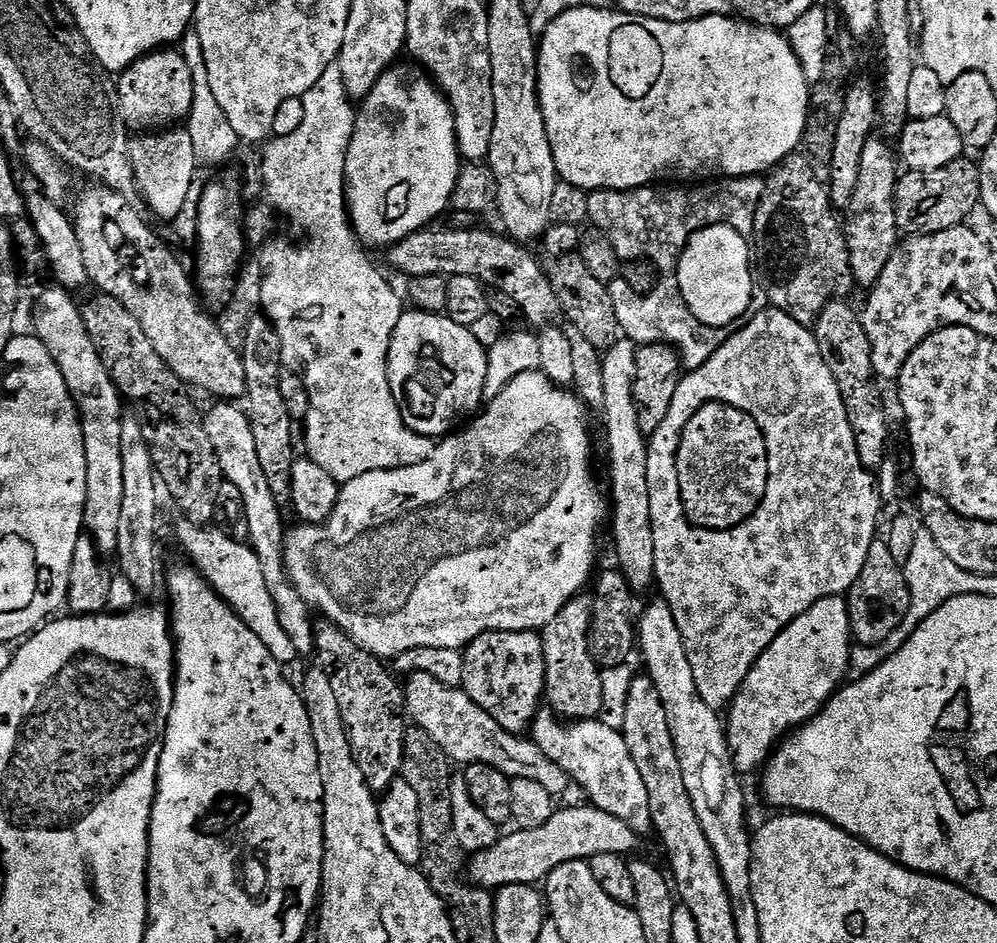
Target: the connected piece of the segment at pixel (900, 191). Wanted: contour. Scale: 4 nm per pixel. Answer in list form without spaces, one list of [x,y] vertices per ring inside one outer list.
[[[961,158],[950,166],[925,172],[905,171],[896,181],[896,226],[901,233],[929,236],[961,227],[980,202],[980,166],[975,159]]]

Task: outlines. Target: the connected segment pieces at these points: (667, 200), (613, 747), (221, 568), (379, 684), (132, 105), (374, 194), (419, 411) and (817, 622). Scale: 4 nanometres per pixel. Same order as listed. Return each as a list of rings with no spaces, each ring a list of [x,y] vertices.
[[[759,175],[720,178],[695,186],[649,186],[627,188],[624,192],[602,188],[588,193],[588,220],[614,242],[623,263],[634,264],[635,281],[630,288],[625,277],[609,284],[621,333],[636,345],[669,344],[680,353],[687,371],[696,371],[721,346],[740,333],[745,323],[732,322],[724,327],[703,325],[689,309],[681,294],[678,268],[681,254],[693,234],[704,227],[725,224],[747,238],[756,235],[756,208],[765,181]]]
[[[544,710],[533,720],[530,736],[547,758],[565,771],[571,783],[592,799],[591,807],[622,818],[637,834],[653,831],[650,794],[646,794],[646,782],[642,782],[634,758],[630,758],[630,746],[626,746],[623,731],[609,728],[599,718],[565,723],[561,717]]]
[[[179,519],[176,526],[176,536],[180,543],[188,547],[192,555],[191,563],[199,569],[201,575],[212,585],[217,595],[232,607],[262,638],[266,650],[274,654],[274,658],[281,666],[289,666],[298,660],[297,652],[290,637],[278,620],[278,610],[275,608],[274,598],[266,588],[265,575],[262,574],[262,565],[251,547],[247,543],[239,544],[236,540],[218,531],[215,527],[194,524],[186,519]]]
[[[320,618],[315,621],[315,655],[320,655],[319,663],[332,678],[334,695],[338,697],[338,710],[342,710],[342,722],[348,731],[350,746],[354,758],[358,762],[358,770],[362,770],[364,780],[372,787],[373,792],[383,794],[401,775],[404,766],[404,733],[406,731],[406,715],[404,689],[401,681],[390,671],[383,659],[370,654],[358,642],[354,642],[337,624]]]
[[[157,50],[141,60],[135,60],[129,68],[119,73],[114,100],[121,121],[129,129],[137,128],[135,131],[140,134],[179,125],[176,124],[179,120],[180,123],[187,121],[194,102],[194,79],[183,53],[180,50]]]
[[[403,64],[389,68],[370,95],[363,97],[361,104],[364,105],[359,105],[348,147],[346,207],[357,241],[369,249],[387,250],[410,234],[427,229],[435,216],[449,211],[452,191],[462,167],[454,114],[448,99],[419,67]]]
[[[408,310],[396,323],[390,342],[388,381],[406,426],[423,436],[443,438],[457,427],[455,424],[463,416],[471,417],[481,407],[484,392],[488,388],[488,352],[474,338],[471,328],[458,326],[458,322],[451,320],[448,315]]]
[[[827,596],[814,602],[814,606],[806,610],[806,614],[794,618],[794,622],[790,622],[790,626],[786,626],[786,630],[782,630],[782,634],[778,634],[778,638],[774,638],[770,646],[766,646],[726,712],[728,748],[732,752],[732,764],[737,773],[745,774],[744,772],[752,772],[755,768],[763,769],[780,741],[805,722],[813,720],[845,683],[849,653],[854,644],[852,625],[848,616],[847,599],[844,596]]]

